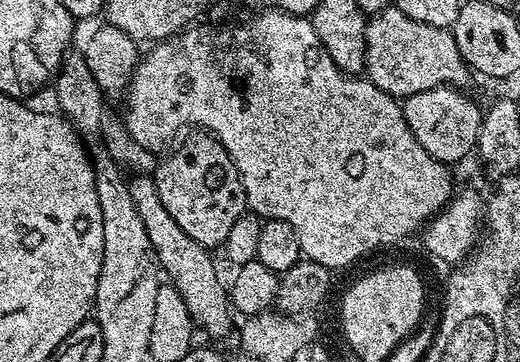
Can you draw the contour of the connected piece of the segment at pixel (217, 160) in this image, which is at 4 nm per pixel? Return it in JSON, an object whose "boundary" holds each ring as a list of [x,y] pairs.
{"boundary":[[[207,132],[189,134],[192,135],[173,154],[165,153],[165,158],[156,166],[158,197],[166,212],[174,216],[174,224],[178,224],[190,240],[198,240],[205,248],[220,248],[226,236],[230,236],[235,221],[246,212],[242,180],[219,140]]]}

